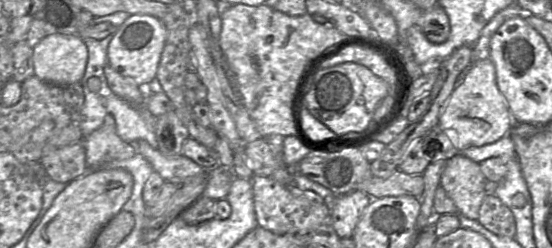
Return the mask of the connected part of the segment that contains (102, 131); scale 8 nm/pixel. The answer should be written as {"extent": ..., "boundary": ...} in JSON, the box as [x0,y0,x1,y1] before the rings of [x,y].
{"extent":[81,114,135,171],"boundary":[[[108,114],[98,129],[82,138],[81,144],[88,171],[100,170],[106,163],[126,160],[135,154],[133,147],[116,134],[114,118]]]}

